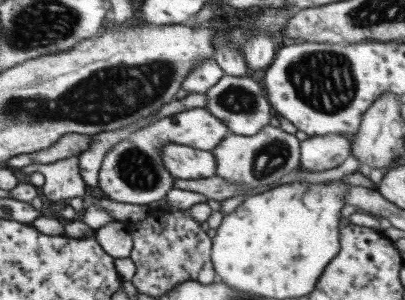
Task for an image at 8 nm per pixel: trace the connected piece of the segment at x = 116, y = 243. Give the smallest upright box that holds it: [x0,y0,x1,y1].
[94,221,134,258]

